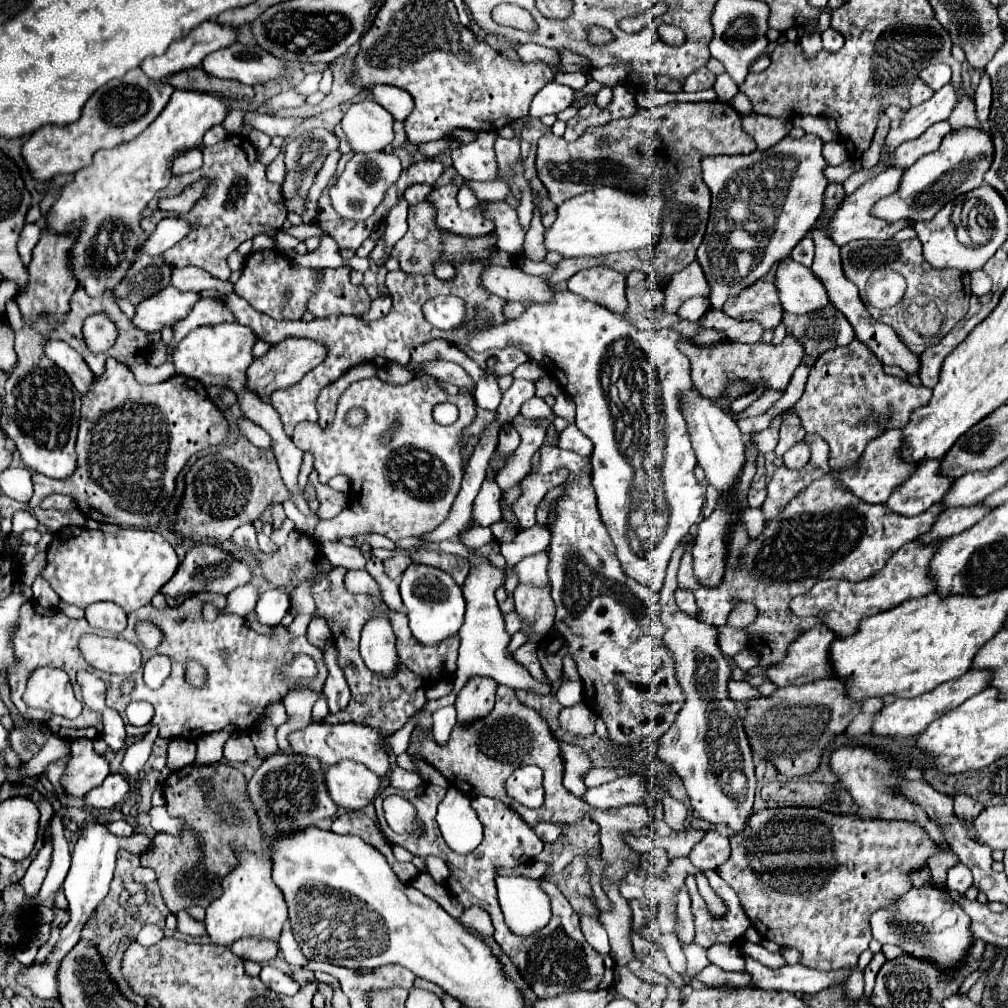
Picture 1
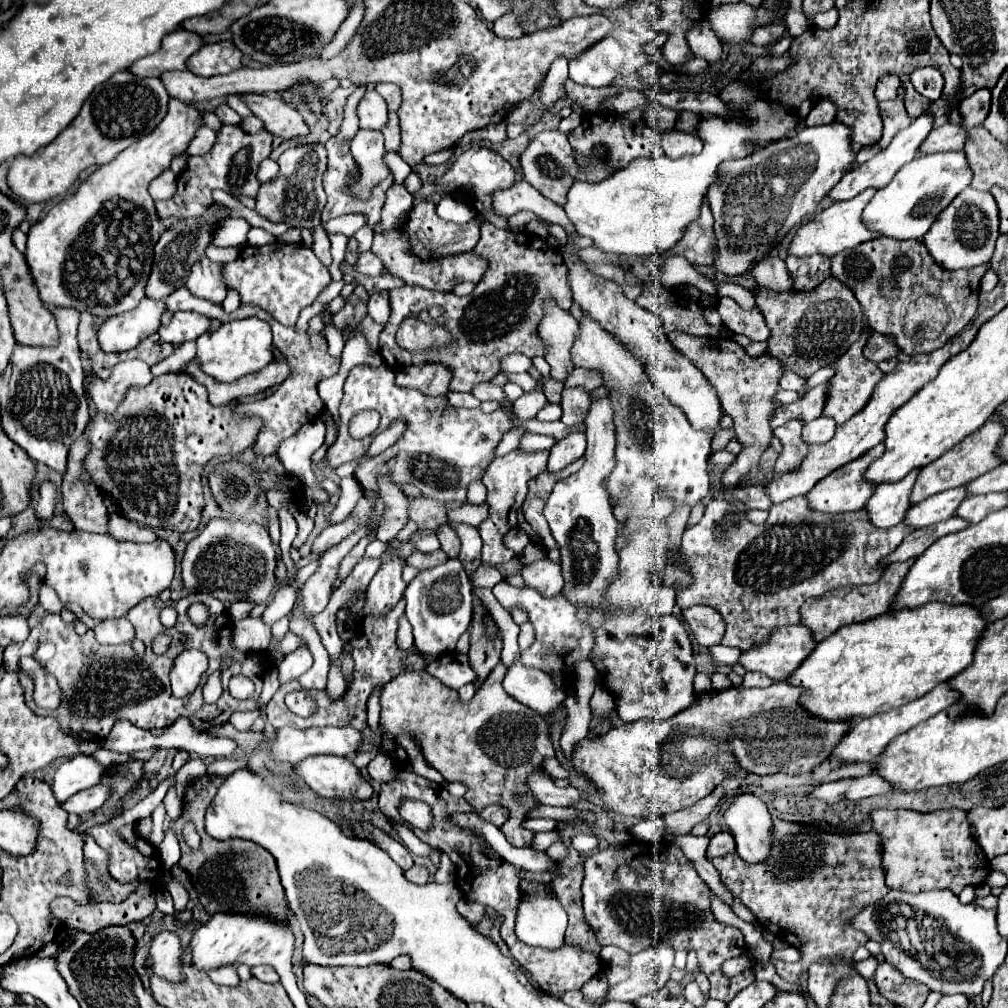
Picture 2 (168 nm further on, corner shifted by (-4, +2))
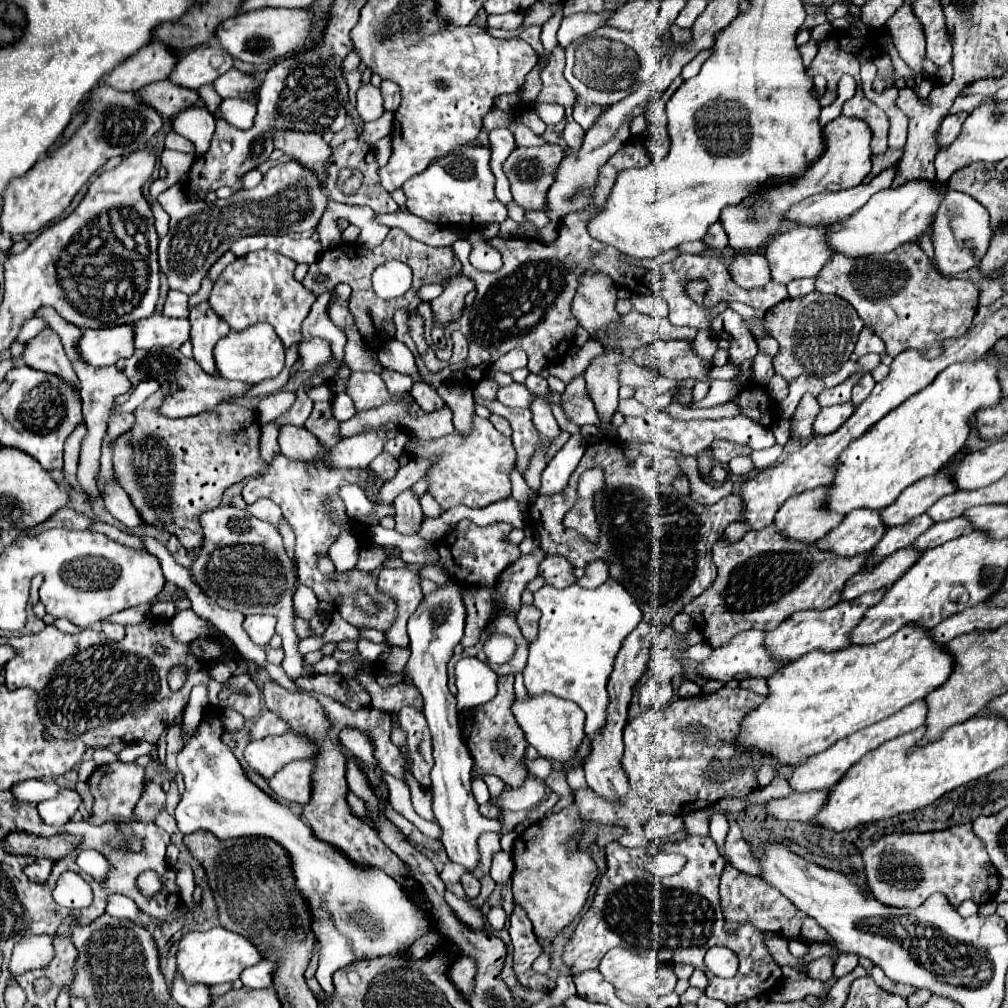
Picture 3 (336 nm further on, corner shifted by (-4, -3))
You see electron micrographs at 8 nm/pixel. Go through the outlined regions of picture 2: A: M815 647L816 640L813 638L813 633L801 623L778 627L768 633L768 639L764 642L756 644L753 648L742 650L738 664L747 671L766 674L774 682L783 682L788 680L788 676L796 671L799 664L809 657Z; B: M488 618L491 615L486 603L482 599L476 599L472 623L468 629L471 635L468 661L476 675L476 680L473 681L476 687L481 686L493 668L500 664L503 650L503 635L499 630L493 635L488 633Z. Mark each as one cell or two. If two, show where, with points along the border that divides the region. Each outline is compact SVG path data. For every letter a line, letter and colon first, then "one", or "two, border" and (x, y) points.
A: one
B: one

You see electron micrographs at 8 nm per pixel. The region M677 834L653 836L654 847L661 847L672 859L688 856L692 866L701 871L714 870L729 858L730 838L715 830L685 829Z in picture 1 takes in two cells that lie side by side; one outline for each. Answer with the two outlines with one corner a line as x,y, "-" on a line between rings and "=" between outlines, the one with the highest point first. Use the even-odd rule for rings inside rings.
687,828
682,832
676,831
677,834
671,834
670,836
657,833
653,836
653,844
654,847
664,848
669,856
675,859
688,856
692,848
704,838
704,834
707,834
707,832
707,830
=
715,830
708,831
704,838
692,848
688,858
692,866
701,871
714,870
722,866
731,853
730,838

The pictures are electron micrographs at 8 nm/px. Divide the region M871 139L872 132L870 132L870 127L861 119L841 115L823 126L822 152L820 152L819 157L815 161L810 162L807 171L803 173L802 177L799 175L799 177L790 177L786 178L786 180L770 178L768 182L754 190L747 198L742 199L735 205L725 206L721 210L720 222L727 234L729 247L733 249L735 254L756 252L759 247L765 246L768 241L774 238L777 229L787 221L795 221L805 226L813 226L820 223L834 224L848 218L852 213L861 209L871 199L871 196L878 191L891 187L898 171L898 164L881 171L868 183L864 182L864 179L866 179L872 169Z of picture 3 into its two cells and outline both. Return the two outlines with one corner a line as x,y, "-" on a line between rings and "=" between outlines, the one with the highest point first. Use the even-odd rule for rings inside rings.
841,115
823,126
822,152
815,161
810,162
802,177
799,175
786,180
770,178
747,198
721,210
720,222
727,234
729,247
735,254
756,252
774,238
777,229
788,221
786,215
792,205
812,195
837,192
862,184
872,169
871,139
870,127
861,119
=
895,164
881,171
881,173
878,173
876,177
873,177
868,183
862,182
862,184
849,189
842,189
837,192
824,192
807,197
804,201
792,205
792,208
787,212
786,219
789,222
795,221
805,226
813,226
820,223
834,224
838,221
842,221
851,216
852,213
855,213
855,211
858,211
858,209
861,209
861,207
871,199
872,195
875,195
878,191
891,187
897,171
898,164

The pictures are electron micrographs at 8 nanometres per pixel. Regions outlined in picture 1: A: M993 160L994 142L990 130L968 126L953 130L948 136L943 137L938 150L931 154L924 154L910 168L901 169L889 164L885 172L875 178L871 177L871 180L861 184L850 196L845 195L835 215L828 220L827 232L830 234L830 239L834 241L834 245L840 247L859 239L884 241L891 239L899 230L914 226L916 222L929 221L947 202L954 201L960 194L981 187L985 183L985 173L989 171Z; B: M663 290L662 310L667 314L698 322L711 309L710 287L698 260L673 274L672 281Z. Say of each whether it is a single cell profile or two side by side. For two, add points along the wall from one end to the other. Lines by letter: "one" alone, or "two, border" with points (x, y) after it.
A: two, border (905, 169), (896, 192), (883, 197), (871, 211), (884, 220), (907, 219), (913, 223)
B: two, border (708, 297), (703, 295), (689, 297), (678, 308), (676, 313)

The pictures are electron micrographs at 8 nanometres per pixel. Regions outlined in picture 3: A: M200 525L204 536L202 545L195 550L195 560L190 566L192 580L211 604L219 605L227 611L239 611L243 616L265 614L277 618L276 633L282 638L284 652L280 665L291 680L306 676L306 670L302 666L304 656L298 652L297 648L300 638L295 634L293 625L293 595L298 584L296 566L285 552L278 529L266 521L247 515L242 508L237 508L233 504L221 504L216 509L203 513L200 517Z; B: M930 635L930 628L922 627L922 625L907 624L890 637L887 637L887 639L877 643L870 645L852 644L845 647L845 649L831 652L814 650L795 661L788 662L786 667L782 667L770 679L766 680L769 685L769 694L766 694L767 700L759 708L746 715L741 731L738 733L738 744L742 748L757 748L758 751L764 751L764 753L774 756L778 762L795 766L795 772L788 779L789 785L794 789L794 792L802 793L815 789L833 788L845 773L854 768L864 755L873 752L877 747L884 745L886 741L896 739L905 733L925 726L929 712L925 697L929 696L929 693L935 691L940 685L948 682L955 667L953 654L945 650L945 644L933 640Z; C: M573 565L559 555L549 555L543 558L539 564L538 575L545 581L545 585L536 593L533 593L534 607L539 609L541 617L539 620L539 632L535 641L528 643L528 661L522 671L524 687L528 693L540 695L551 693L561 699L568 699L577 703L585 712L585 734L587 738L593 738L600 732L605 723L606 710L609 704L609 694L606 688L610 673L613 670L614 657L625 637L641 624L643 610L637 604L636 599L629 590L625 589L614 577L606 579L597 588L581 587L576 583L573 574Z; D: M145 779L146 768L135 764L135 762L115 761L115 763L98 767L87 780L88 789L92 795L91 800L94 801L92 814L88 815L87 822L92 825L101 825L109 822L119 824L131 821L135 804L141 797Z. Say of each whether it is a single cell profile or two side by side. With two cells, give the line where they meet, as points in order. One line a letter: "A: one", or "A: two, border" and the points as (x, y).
A: one
B: two, border (924, 700), (915, 700), (883, 720), (836, 740), (795, 766)
C: two, border (575, 582), (564, 588), (555, 588), (550, 584), (545, 584)
D: one

